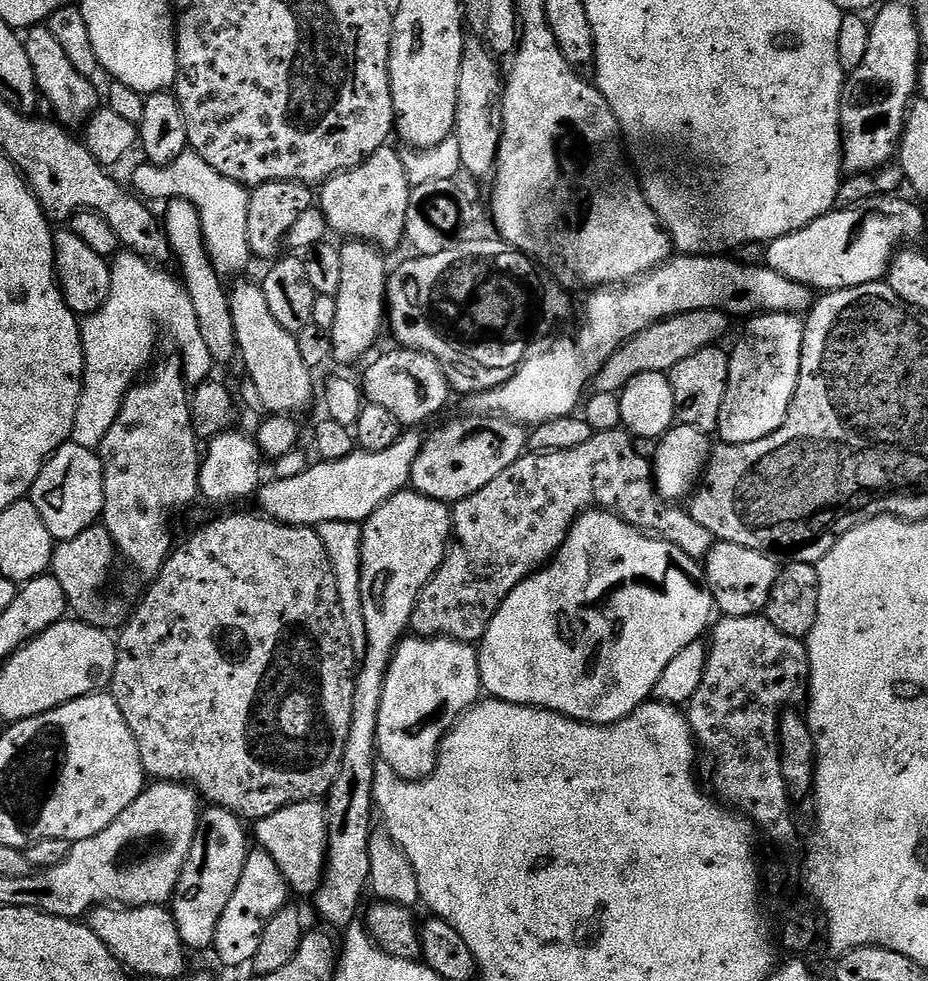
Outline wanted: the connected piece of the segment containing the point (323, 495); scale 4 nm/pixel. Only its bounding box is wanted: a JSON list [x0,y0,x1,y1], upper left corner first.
[258,431,425,528]

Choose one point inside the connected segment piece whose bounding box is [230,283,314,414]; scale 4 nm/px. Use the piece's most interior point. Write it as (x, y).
(270, 352)

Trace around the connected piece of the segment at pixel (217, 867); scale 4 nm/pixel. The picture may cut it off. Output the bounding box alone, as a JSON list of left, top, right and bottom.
[170,806,250,949]

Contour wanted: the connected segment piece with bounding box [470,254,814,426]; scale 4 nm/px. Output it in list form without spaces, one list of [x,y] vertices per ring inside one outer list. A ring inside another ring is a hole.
[[[680,254],[623,286],[595,289],[584,304],[584,317],[580,320],[576,340],[572,336],[553,339],[553,344],[545,352],[529,355],[505,384],[471,397],[471,411],[499,416],[521,426],[545,424],[556,418],[571,416],[585,399],[584,387],[595,381],[602,366],[626,341],[659,320],[669,320],[682,312],[713,308],[727,312],[732,318],[751,318],[765,312],[804,314],[811,309],[814,292],[807,285],[799,284],[767,266],[755,268],[752,264],[739,264],[728,259],[732,258],[724,254]]]

